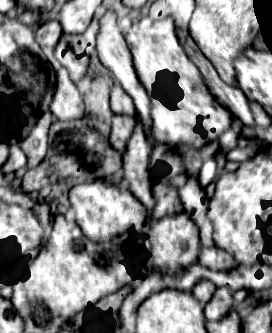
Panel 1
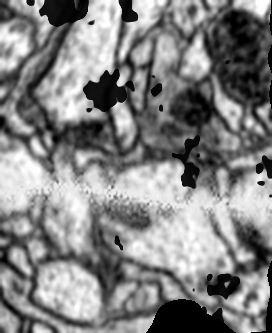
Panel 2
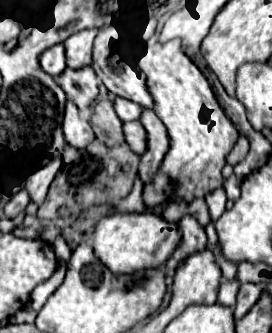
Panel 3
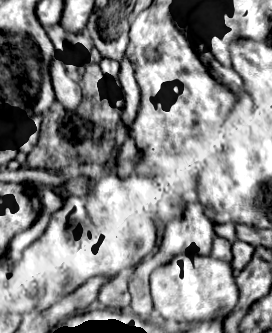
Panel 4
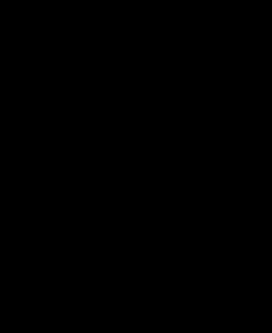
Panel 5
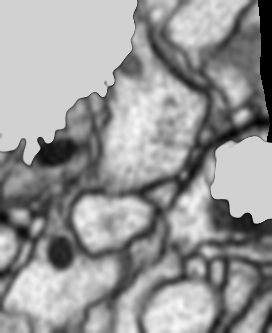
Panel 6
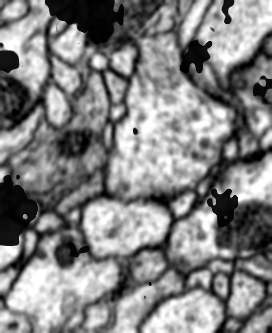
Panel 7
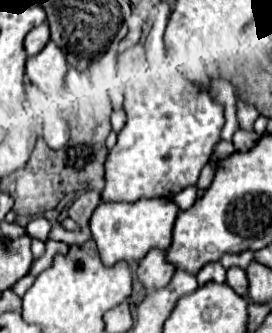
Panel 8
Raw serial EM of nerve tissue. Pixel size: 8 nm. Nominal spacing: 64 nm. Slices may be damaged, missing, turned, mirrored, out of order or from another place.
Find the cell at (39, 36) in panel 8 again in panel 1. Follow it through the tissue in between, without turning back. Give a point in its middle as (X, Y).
(49, 33)

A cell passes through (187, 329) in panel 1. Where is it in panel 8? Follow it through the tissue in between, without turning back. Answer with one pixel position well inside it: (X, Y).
(214, 317)

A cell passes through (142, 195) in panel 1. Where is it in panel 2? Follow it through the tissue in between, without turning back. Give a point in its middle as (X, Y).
(122, 118)

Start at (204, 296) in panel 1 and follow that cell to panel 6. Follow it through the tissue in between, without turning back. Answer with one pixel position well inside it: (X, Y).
(195, 266)

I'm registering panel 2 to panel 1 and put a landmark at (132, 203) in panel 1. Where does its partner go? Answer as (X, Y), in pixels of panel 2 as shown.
(127, 177)

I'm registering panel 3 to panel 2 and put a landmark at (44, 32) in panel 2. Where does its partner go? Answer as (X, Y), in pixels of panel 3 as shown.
(229, 81)

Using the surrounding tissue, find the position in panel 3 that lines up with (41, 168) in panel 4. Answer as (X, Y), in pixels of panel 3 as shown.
(51, 222)

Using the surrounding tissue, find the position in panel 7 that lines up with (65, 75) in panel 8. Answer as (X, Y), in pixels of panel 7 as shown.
(89, 52)

